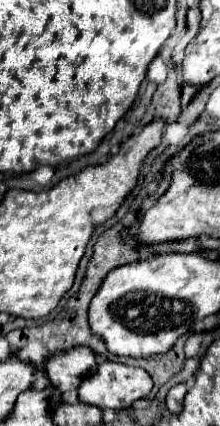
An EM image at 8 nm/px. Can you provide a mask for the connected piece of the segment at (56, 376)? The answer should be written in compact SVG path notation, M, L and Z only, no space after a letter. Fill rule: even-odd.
M78 347L66 353L52 355L46 361L46 373L52 385L62 393L78 389L82 379L86 379L96 367L98 367L96 353L86 347Z

